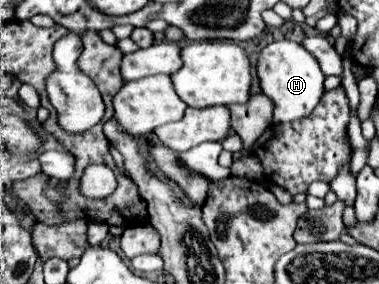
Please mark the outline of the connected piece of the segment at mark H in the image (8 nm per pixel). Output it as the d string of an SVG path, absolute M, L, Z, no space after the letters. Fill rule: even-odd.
M292 40L270 42L262 48L256 64L256 74L260 80L262 92L274 102L274 124L284 124L292 120L302 120L312 114L312 108L318 106L324 94L324 74L318 66L318 60Z

